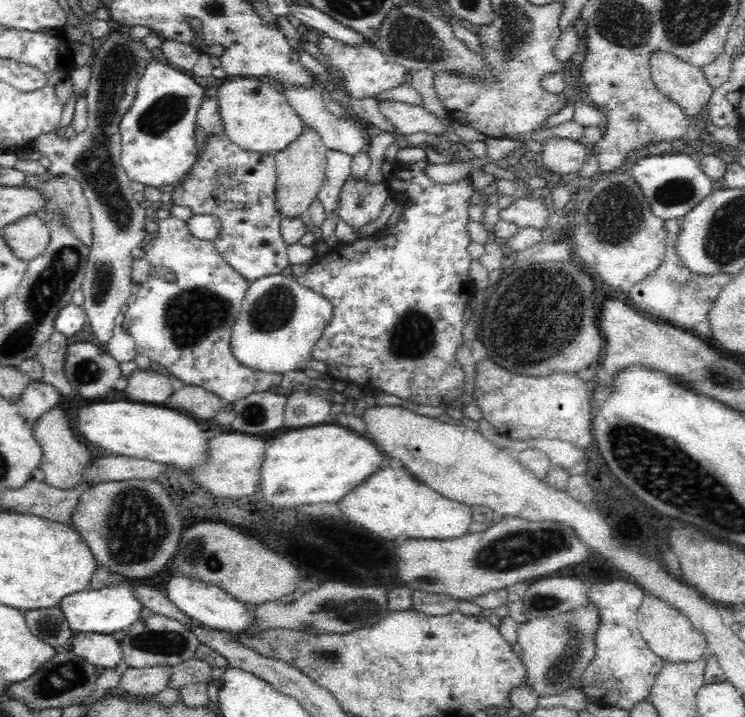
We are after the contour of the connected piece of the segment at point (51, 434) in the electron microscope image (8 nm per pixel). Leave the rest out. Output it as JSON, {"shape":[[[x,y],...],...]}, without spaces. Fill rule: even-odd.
{"shape":[[[58,405],[31,423],[31,427],[34,437],[42,447],[43,455],[38,465],[38,469],[45,475],[42,482],[50,487],[66,491],[77,488],[83,483],[86,469],[91,466],[90,458],[92,456],[90,456],[90,450],[86,450],[90,447],[84,444],[68,425],[70,420],[64,410],[65,406]]]}

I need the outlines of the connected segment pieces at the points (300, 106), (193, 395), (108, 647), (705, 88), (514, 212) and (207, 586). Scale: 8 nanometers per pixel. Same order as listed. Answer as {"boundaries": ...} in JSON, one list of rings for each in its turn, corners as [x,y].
{"boundaries":[[[[290,81],[283,82],[281,85],[281,93],[288,101],[288,104],[294,109],[294,112],[306,127],[312,127],[312,129],[318,131],[326,149],[342,152],[353,157],[367,147],[362,130],[356,127],[356,123],[346,118],[346,116],[334,115],[334,113],[328,111],[318,89],[312,85],[300,85],[300,83],[290,83]]],[[[184,386],[168,400],[170,410],[188,413],[196,420],[212,420],[218,412],[224,410],[224,403],[214,393],[201,386]]],[[[75,633],[72,638],[72,652],[91,664],[99,672],[116,668],[122,662],[121,644],[111,635]]],[[[670,51],[650,53],[651,80],[670,100],[677,102],[688,118],[706,106],[713,88],[708,84],[703,67],[694,66]]],[[[528,198],[516,199],[508,207],[498,212],[498,220],[514,223],[520,228],[541,229],[546,221],[548,213],[542,202],[538,199]]],[[[184,575],[170,576],[163,590],[166,598],[196,624],[204,625],[213,629],[232,631],[240,633],[253,621],[250,605],[238,602],[226,594],[221,588],[200,579]]]]}

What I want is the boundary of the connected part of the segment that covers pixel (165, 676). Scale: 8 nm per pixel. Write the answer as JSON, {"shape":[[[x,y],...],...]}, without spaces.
{"shape":[[[170,666],[128,667],[120,676],[117,687],[126,694],[134,694],[138,697],[153,696],[166,688],[170,673]]]}

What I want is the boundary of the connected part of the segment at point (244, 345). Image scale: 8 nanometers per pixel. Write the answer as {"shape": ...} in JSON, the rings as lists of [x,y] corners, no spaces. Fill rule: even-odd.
{"shape":[[[271,274],[249,283],[242,308],[232,327],[230,347],[242,366],[254,371],[284,375],[311,368],[313,351],[333,316],[332,303],[300,286],[292,277]]]}

